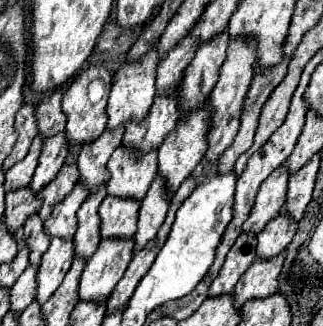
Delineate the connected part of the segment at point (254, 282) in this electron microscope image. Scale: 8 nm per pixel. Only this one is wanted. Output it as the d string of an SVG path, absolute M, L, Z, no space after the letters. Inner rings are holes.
M279 254L279 258L275 258L275 262L253 262L253 266L247 268L247 272L237 282L237 288L233 294L235 306L243 306L249 300L275 294L277 276L281 272L283 258L285 256Z

